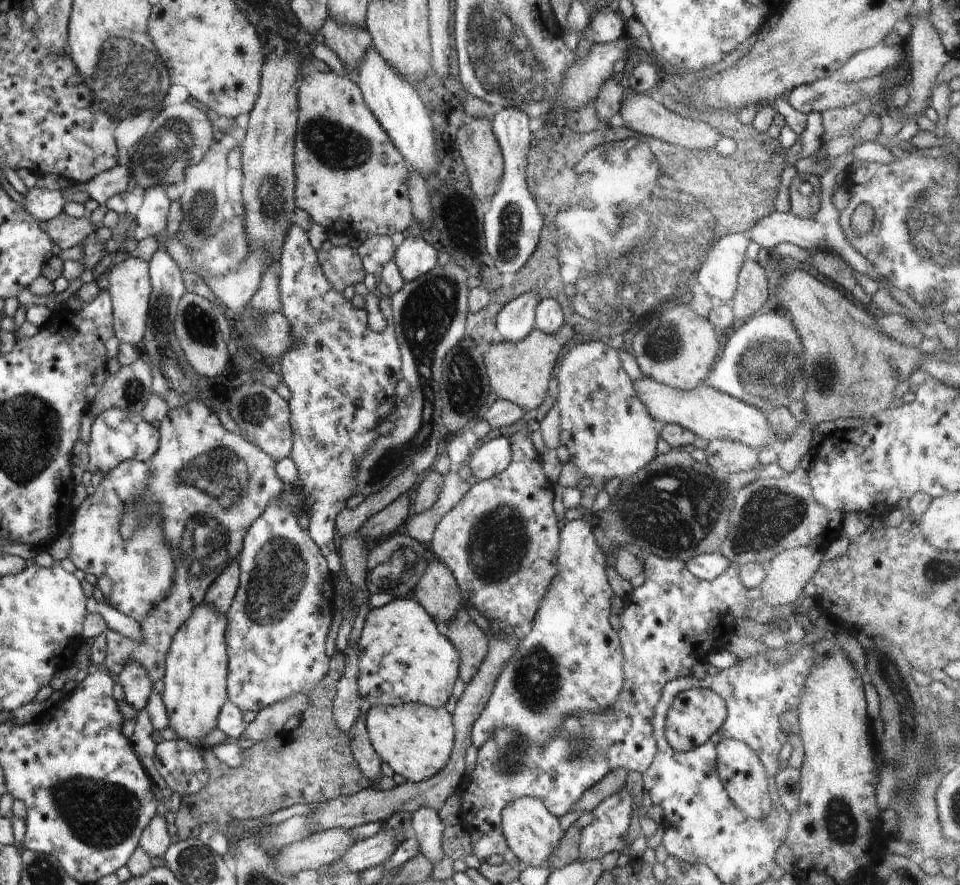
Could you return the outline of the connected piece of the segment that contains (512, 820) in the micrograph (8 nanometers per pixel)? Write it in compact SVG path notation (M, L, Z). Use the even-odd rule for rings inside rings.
M522 797L508 803L501 812L501 826L507 845L526 866L548 867L549 857L559 847L564 831L560 828L558 818L546 805L536 797Z

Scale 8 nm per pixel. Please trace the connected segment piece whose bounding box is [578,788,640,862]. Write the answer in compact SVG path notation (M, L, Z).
M624 788L605 798L592 811L596 820L581 830L578 861L602 859L608 852L624 851L624 839L632 820L633 804L640 806Z

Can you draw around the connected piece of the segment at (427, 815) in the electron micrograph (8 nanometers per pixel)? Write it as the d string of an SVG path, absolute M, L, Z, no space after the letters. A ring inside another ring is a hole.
M420 807L411 815L411 835L415 836L419 842L419 852L434 866L446 858L442 846L445 826L437 811L428 807Z

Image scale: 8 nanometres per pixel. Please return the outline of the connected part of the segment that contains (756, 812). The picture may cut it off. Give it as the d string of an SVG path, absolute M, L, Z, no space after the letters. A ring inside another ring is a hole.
M720 739L716 745L718 776L728 796L749 819L766 819L770 812L771 800L766 783L764 765L759 754L748 743L736 739Z

